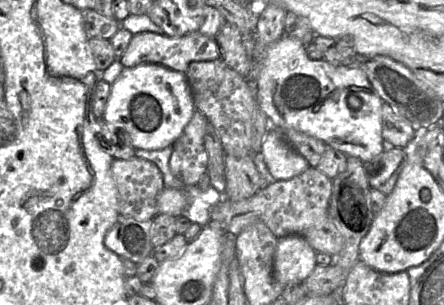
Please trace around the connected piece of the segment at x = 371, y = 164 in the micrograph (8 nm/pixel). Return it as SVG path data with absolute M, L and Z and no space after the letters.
M389 147L373 159L363 162L371 188L388 196L395 187L404 160L404 148Z

